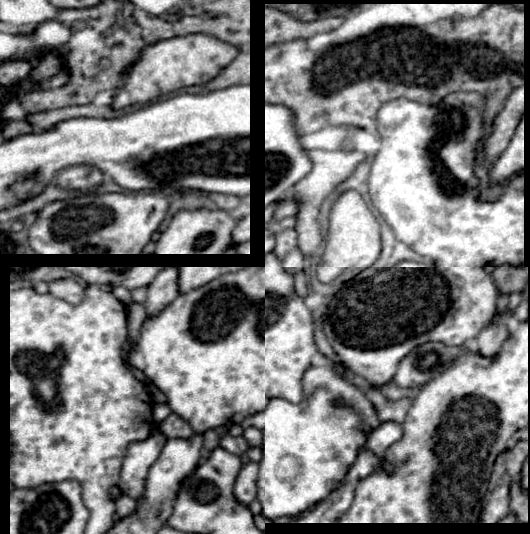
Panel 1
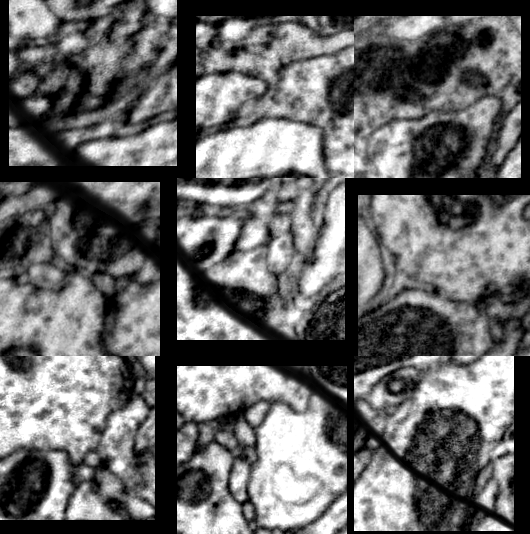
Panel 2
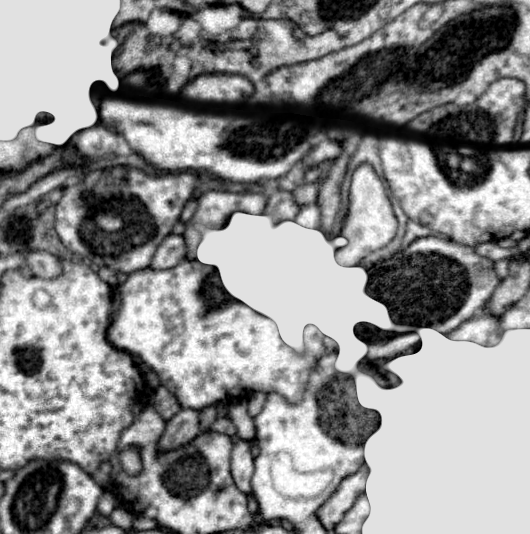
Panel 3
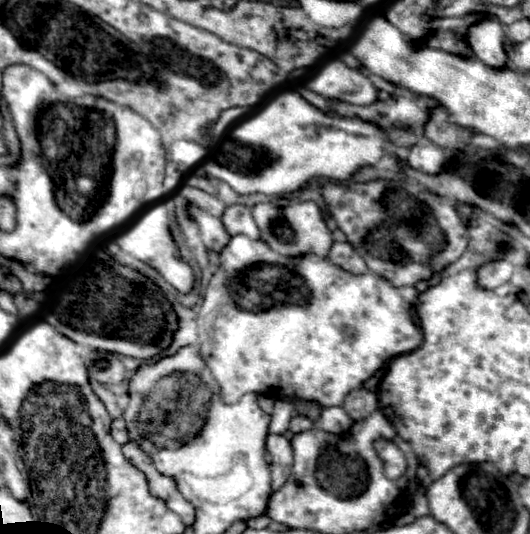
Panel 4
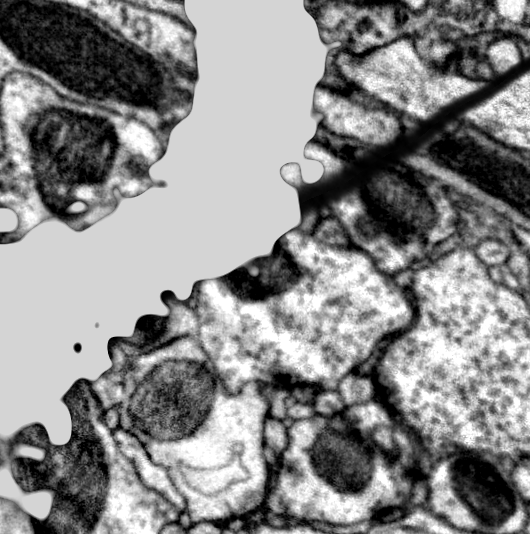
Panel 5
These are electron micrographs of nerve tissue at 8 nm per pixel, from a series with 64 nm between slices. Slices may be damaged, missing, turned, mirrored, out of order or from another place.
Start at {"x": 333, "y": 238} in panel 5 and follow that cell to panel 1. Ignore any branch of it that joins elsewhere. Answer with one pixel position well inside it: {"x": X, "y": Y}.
{"x": 163, "y": 292}

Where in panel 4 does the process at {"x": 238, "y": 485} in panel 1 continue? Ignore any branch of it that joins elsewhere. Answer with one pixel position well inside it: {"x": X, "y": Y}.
{"x": 282, "y": 456}

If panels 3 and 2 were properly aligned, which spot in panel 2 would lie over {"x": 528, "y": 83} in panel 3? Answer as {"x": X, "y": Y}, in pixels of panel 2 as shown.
{"x": 513, "y": 92}

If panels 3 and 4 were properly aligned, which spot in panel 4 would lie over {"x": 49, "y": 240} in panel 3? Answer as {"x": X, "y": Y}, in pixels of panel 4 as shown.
{"x": 477, "y": 258}

